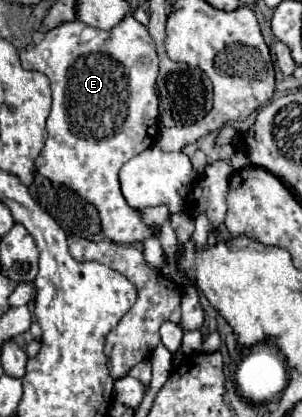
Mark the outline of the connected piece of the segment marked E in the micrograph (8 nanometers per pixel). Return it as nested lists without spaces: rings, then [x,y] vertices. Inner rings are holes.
[[[126,16],[112,30],[100,30],[78,20],[64,22],[44,34],[44,38],[34,44],[30,50],[20,50],[20,62],[26,70],[36,70],[48,76],[52,86],[52,112],[48,116],[48,140],[36,158],[36,170],[48,180],[68,186],[80,198],[98,208],[102,232],[108,240],[118,244],[142,242],[148,238],[152,230],[144,226],[140,220],[140,212],[130,208],[120,192],[118,170],[132,156],[150,148],[158,138],[158,94],[156,94],[156,78],[158,78],[158,58],[154,52],[152,38],[146,26],[138,24],[134,16]],[[68,82],[70,82],[70,114],[68,114]]]

